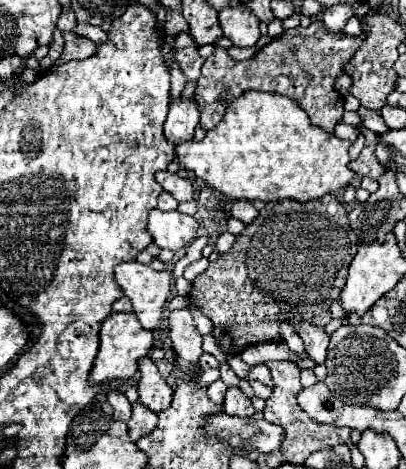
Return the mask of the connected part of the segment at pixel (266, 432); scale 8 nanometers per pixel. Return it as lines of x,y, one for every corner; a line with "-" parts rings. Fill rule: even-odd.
215,414
207,418
205,432
219,436
221,440
229,440
233,448
253,446
259,452
273,452
285,440
285,430
267,420
255,418
237,418
229,414

